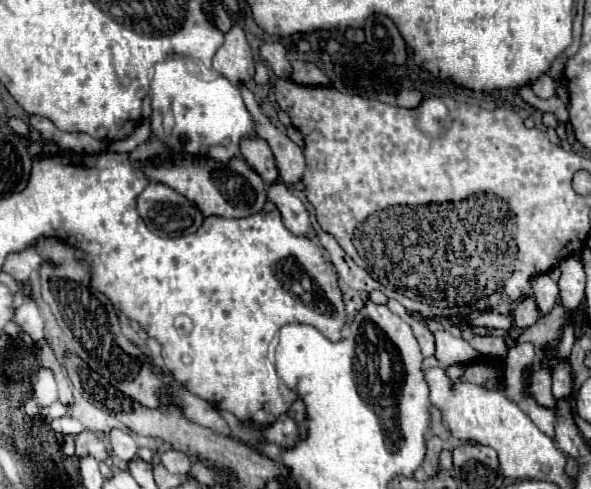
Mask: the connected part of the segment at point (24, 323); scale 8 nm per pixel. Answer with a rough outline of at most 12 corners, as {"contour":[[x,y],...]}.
{"contour":[[26,295],[16,323],[34,341],[44,339],[44,319]]}

